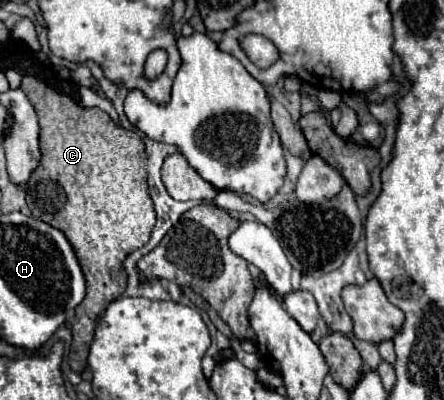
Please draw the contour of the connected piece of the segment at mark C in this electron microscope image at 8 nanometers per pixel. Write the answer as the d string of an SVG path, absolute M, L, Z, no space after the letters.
M26 75L22 77L20 87L30 103L34 105L40 121L40 153L42 159L38 167L32 171L28 183L26 183L26 201L36 219L42 219L50 223L52 227L58 227L74 247L74 253L78 257L78 263L82 267L82 273L86 277L86 297L76 307L74 319L70 321L72 327L72 347L68 363L72 371L82 373L86 369L88 349L94 337L96 323L104 309L118 299L124 293L126 287L126 271L124 271L124 259L144 247L150 241L150 233L154 229L156 213L152 207L152 199L148 195L146 187L146 153L144 143L134 131L126 131L112 123L108 113L100 109L82 109L78 107L70 97L56 93L40 79Z

